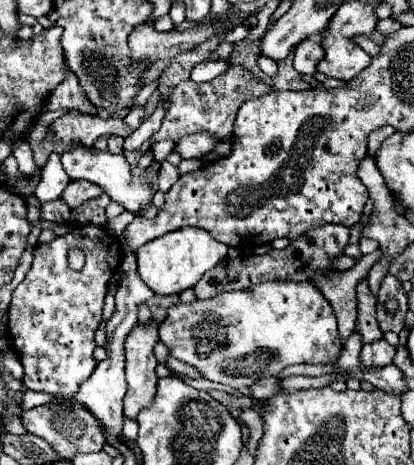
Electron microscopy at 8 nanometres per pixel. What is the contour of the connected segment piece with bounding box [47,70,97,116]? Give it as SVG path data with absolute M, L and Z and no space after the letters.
M67 70L65 82L59 84L55 88L55 92L49 96L47 108L49 110L59 110L59 108L79 110L81 114L89 114L89 116L97 114L97 108L85 98L85 94L81 92L81 86L79 86L79 82L77 82L77 78L73 76L71 70Z

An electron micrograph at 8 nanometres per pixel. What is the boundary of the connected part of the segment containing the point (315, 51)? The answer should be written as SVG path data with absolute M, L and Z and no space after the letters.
M303 40L297 48L295 48L295 58L293 58L293 68L301 74L313 76L317 64L325 58L323 54L323 46L311 40Z

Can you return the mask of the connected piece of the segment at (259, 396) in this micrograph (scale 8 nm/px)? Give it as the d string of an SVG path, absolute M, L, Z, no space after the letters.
M261 378L257 384L249 386L249 390L251 390L251 396L255 400L265 400L265 398L273 396L273 392L277 390L277 386L279 386L277 378Z

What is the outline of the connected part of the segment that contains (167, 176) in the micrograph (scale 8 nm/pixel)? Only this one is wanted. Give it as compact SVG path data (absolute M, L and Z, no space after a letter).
M163 162L161 164L161 170L159 170L159 190L161 192L167 192L177 180L179 180L179 170L177 170L177 166L173 166L173 164L169 164L169 162Z

